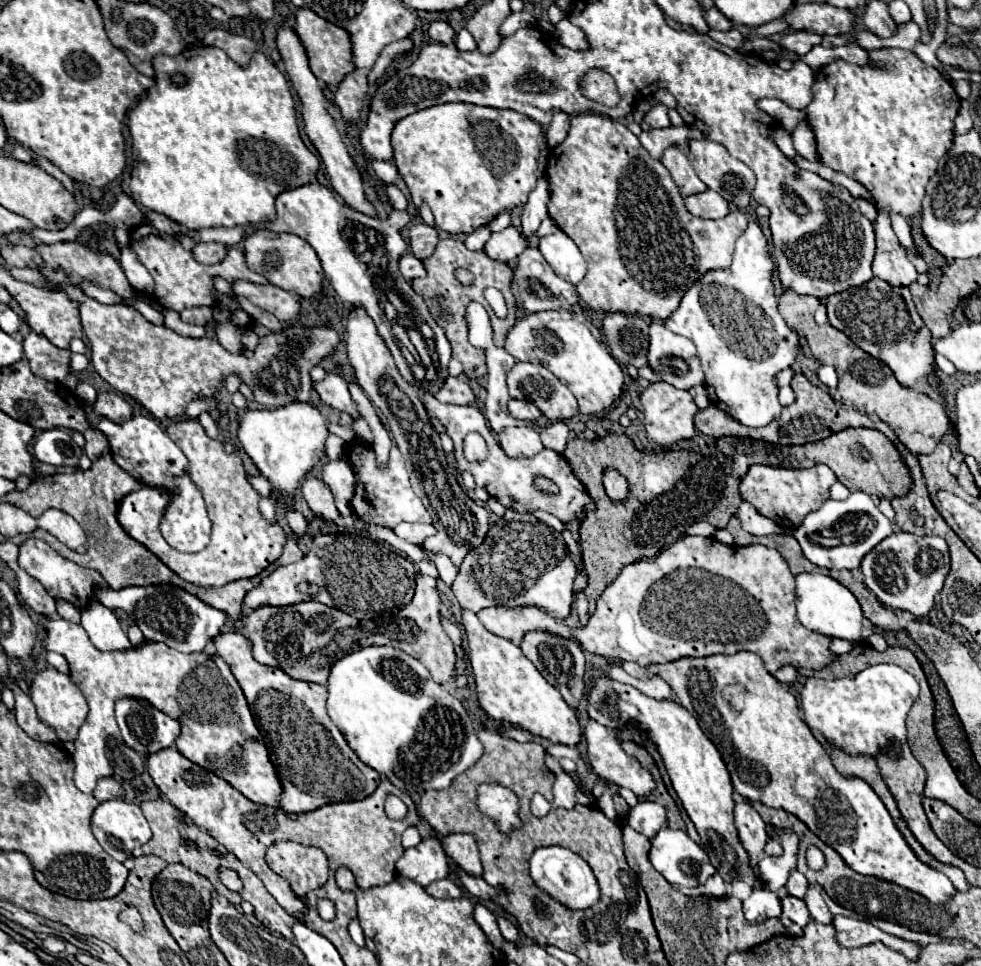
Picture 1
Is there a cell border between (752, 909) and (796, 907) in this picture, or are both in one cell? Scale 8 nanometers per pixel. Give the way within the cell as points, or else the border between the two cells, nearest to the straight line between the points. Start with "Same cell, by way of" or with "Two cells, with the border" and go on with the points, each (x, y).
Two cells, with the border (779, 917), (781, 914), (781, 894)

